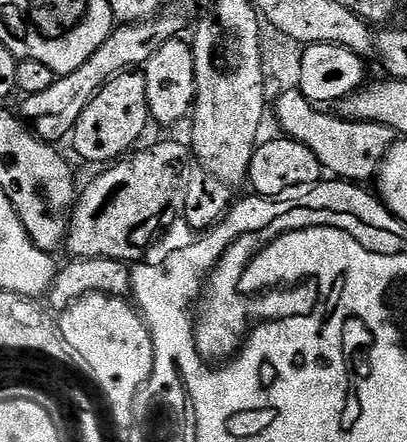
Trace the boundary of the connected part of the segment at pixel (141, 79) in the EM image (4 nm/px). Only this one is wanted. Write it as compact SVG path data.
M132 69L110 79L89 101L81 113L73 132L75 151L81 158L93 163L111 163L124 158L136 146L135 142L143 135L149 124L145 77Z

